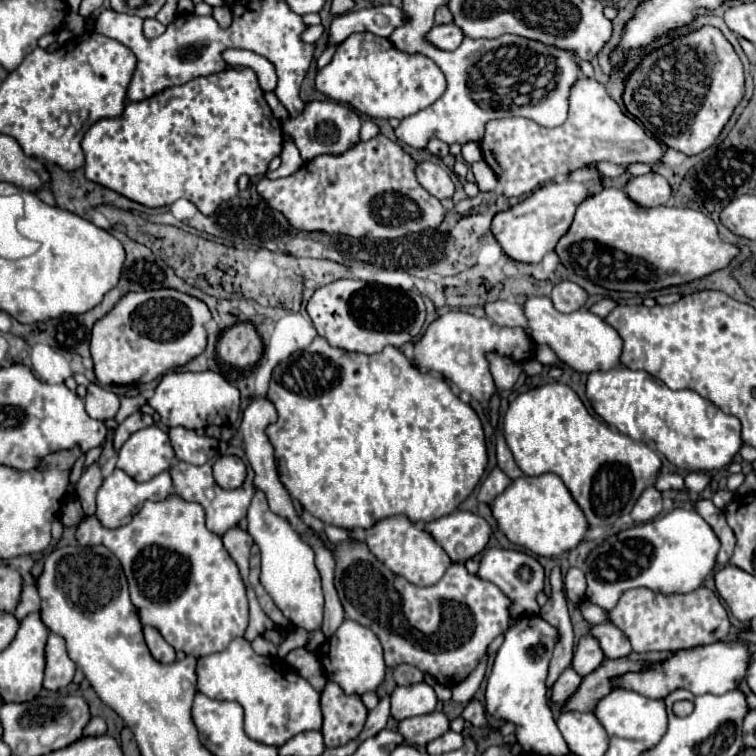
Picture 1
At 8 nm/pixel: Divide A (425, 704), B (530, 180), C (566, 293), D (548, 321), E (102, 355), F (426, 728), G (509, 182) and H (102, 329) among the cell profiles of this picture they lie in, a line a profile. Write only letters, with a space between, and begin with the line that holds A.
A
B G
C
D
E H
F

